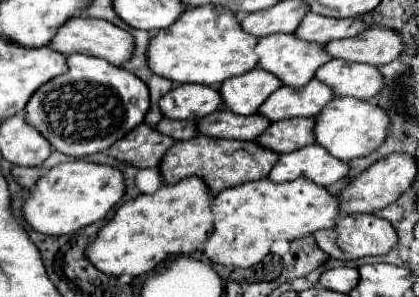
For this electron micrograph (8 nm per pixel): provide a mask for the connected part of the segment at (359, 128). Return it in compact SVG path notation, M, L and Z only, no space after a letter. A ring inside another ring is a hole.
M350 96L334 98L324 108L324 112L316 116L316 142L324 146L338 160L350 162L354 158L362 158L378 150L384 144L390 126L392 126L392 118L388 110L384 110L382 106Z

